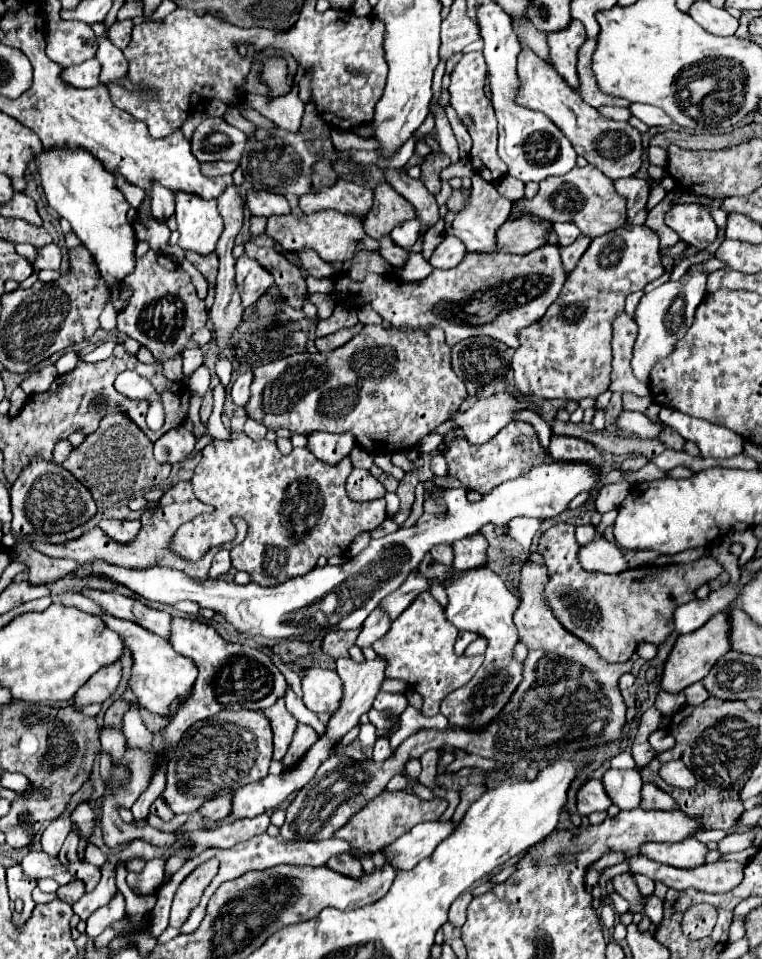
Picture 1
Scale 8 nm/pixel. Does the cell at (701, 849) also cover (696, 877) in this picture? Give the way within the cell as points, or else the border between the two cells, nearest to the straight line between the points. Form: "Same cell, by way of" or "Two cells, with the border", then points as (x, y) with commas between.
Two cells, with the border (641, 855), (645, 855), (659, 864), (664, 864), (666, 867), (673, 868), (691, 869), (706, 864)

